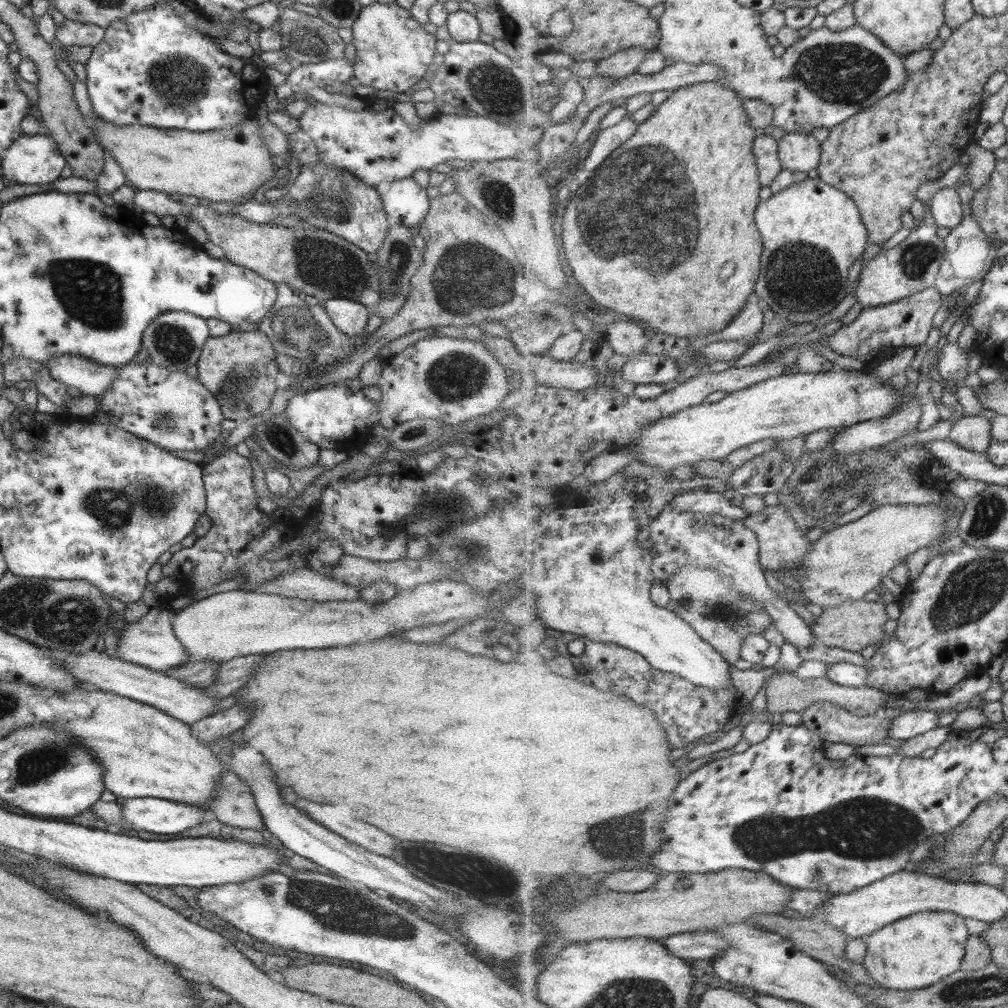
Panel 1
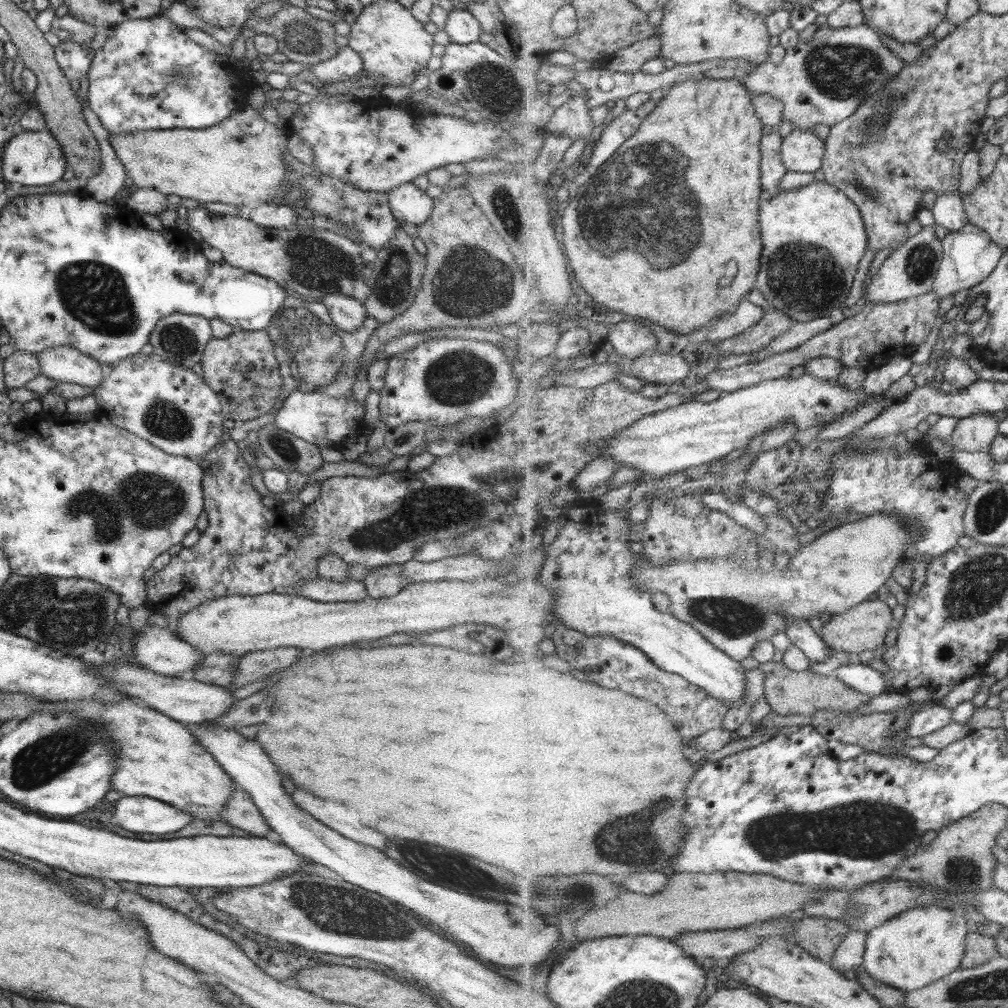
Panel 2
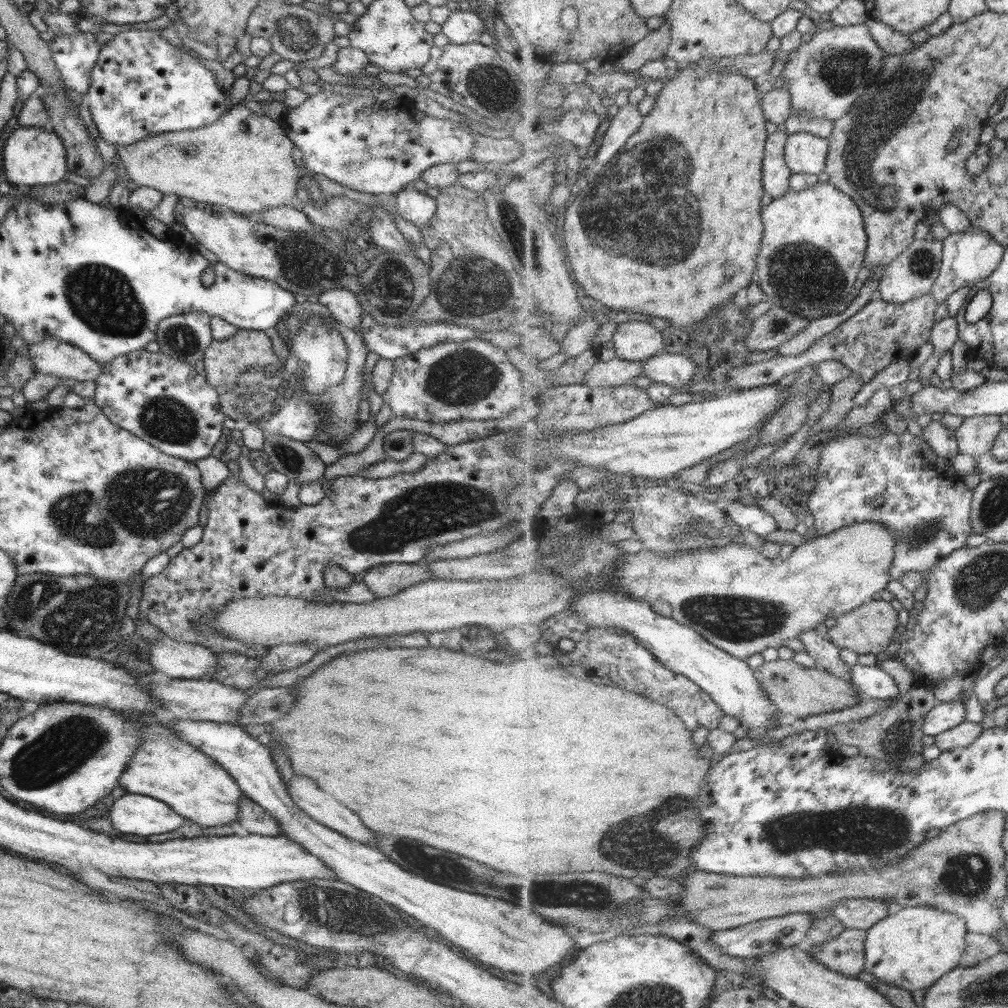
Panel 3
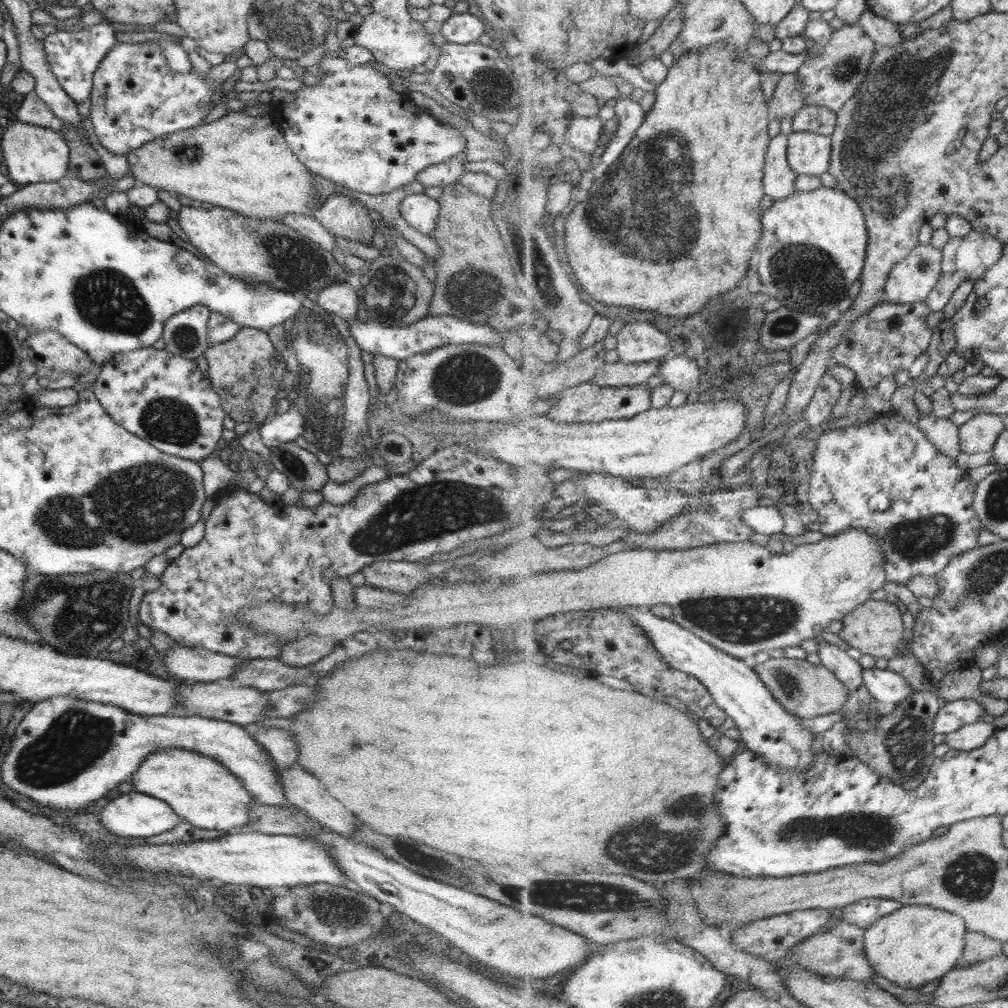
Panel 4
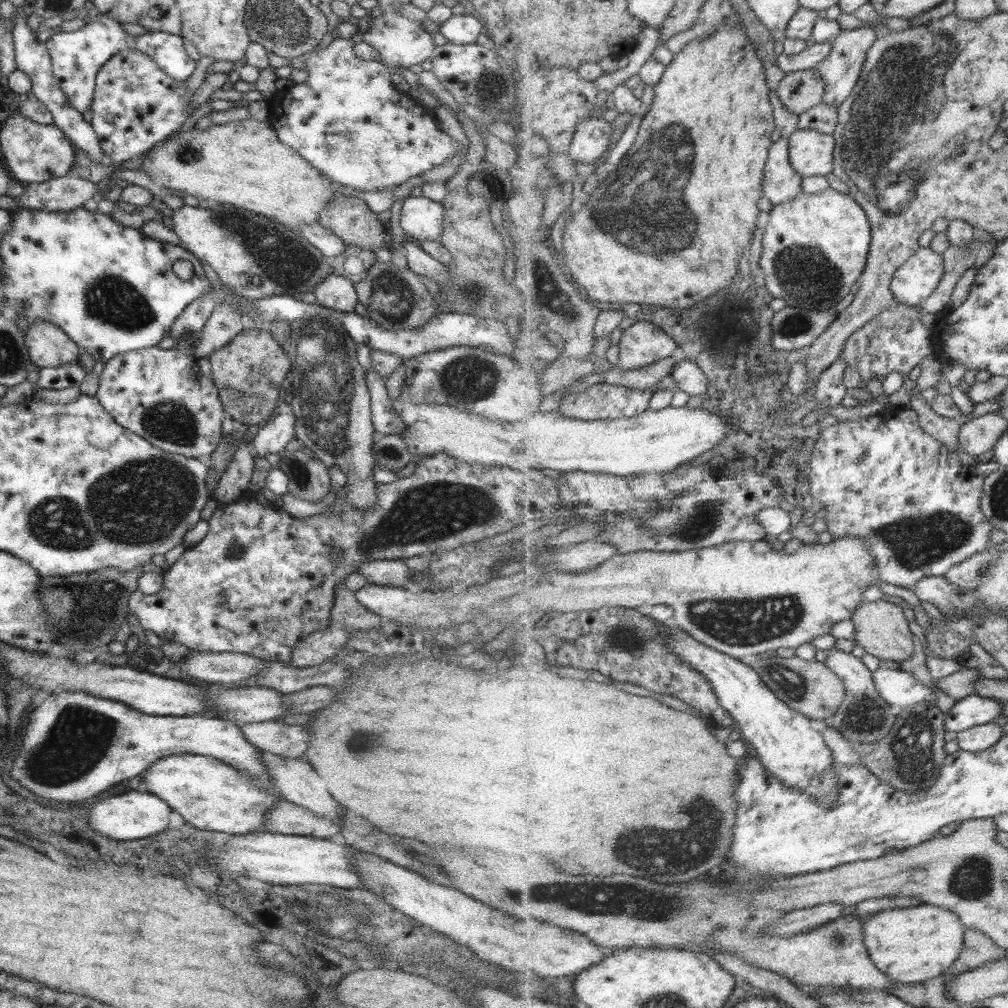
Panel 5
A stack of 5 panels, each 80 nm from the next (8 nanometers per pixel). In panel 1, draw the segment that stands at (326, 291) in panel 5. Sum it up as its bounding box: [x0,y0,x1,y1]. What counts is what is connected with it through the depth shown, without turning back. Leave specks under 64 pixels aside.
[321,298,369,336]

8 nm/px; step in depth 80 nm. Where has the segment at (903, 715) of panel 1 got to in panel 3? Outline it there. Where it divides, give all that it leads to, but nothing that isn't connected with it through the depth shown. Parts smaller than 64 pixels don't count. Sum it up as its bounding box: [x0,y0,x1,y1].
[923,700,965,736]

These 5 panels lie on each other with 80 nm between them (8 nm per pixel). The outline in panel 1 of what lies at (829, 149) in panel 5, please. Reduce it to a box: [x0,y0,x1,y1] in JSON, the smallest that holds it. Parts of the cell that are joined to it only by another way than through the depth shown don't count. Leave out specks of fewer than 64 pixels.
[778,132,822,172]

